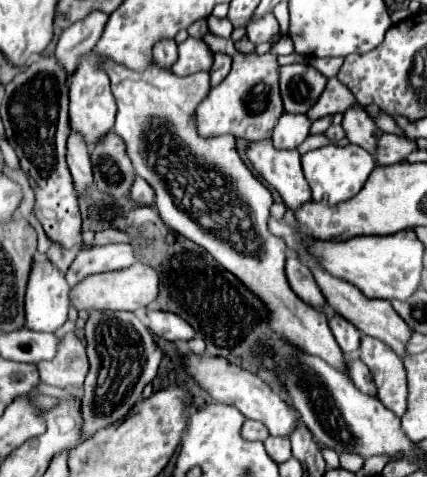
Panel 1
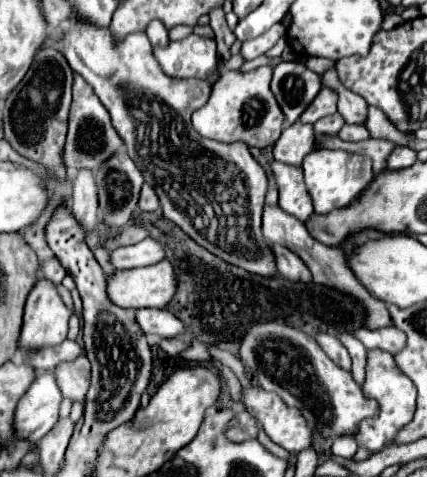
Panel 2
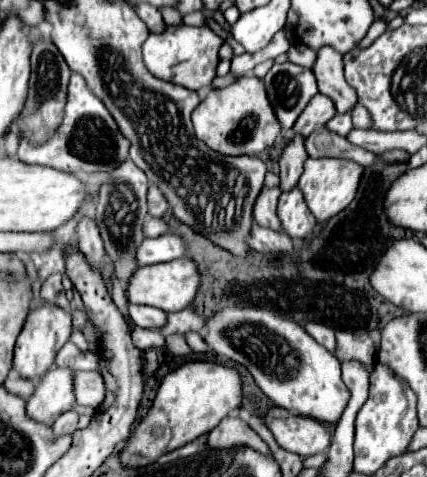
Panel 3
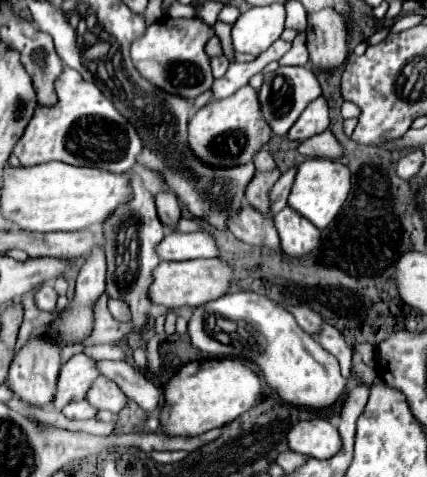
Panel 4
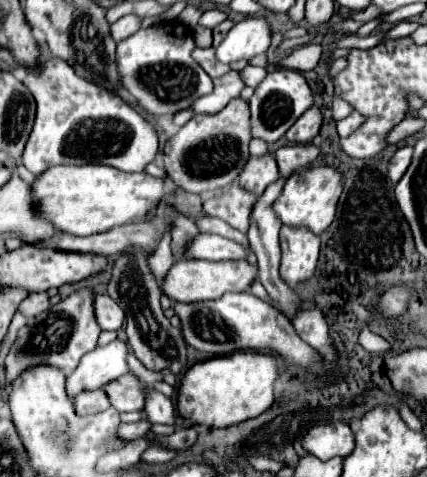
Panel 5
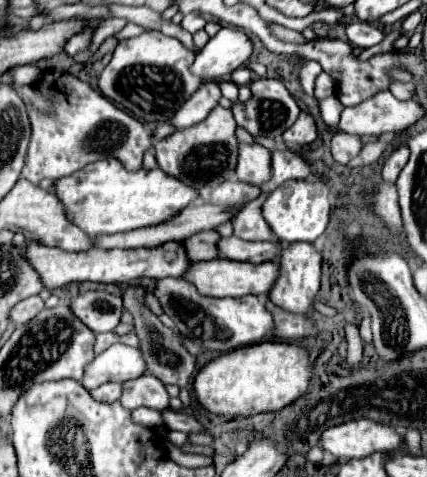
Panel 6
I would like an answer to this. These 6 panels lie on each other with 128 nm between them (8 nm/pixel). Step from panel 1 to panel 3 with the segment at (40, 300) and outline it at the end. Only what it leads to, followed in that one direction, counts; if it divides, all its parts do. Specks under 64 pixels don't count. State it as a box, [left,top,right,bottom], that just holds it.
[14,304,72,382]

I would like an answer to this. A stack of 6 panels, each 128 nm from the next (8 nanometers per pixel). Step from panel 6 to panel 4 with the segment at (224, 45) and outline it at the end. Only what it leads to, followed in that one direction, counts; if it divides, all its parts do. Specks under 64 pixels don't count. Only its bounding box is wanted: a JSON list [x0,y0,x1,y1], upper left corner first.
[232,4,284,56]

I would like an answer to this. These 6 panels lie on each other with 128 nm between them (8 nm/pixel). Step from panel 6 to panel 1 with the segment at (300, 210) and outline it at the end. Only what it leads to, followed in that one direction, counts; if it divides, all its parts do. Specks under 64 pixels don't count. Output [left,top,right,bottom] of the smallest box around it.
[302,144,376,204]

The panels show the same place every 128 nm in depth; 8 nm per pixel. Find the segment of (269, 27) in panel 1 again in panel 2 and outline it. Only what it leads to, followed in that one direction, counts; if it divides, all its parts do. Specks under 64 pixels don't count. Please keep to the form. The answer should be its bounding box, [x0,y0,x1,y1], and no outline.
[242,24,286,60]

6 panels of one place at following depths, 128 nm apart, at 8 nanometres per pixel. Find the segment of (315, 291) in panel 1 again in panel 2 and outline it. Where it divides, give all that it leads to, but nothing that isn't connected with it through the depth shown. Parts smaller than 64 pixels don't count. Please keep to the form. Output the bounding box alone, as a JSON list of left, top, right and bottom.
[272,246,312,284]

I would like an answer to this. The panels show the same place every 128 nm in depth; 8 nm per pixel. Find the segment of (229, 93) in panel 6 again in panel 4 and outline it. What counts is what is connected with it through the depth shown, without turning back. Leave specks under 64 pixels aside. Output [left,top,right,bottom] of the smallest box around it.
[212,56,230,78]

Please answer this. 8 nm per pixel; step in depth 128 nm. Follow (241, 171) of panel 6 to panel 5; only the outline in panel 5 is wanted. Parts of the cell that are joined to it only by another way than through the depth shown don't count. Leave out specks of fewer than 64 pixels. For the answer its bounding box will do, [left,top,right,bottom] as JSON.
[238,154,280,196]

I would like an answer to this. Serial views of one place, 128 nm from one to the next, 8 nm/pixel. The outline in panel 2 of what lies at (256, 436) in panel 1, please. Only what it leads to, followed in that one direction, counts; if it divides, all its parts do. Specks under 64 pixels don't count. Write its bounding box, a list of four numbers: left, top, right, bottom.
[226,412,258,442]

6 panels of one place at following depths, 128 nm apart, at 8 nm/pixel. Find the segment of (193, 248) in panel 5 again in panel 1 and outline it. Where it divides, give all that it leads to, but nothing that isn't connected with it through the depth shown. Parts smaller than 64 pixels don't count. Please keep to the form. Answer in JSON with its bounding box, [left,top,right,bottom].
[66,244,138,286]

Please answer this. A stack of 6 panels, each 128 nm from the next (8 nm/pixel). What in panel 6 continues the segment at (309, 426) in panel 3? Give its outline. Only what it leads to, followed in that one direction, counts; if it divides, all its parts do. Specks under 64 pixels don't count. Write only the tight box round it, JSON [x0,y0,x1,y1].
[320,420,404,460]

